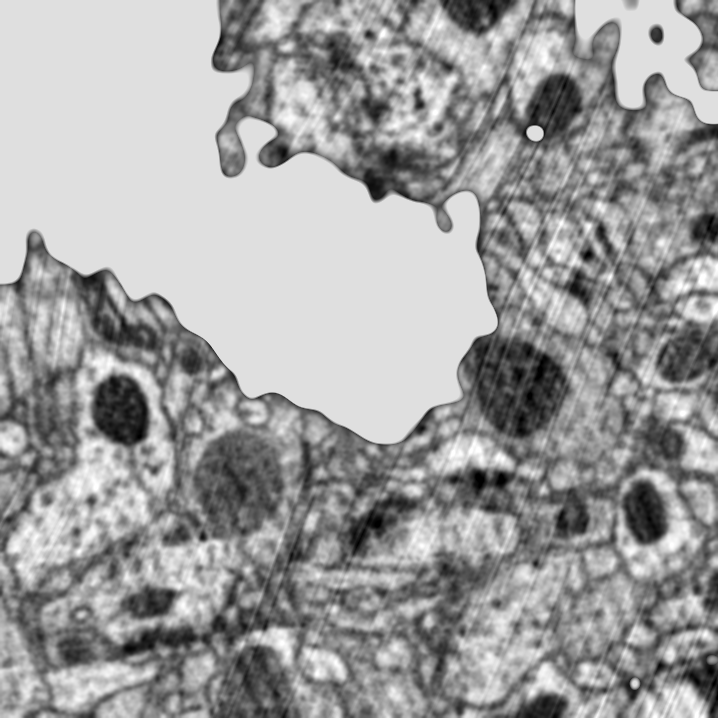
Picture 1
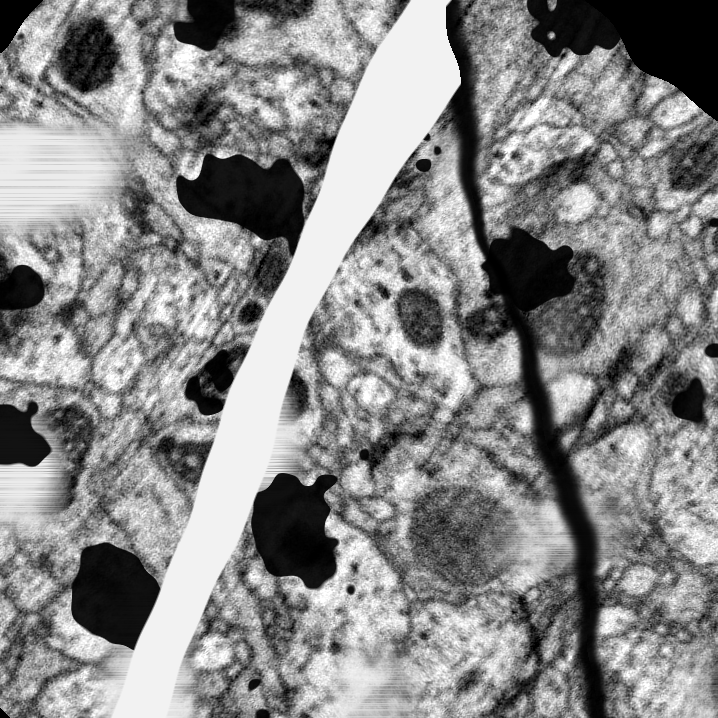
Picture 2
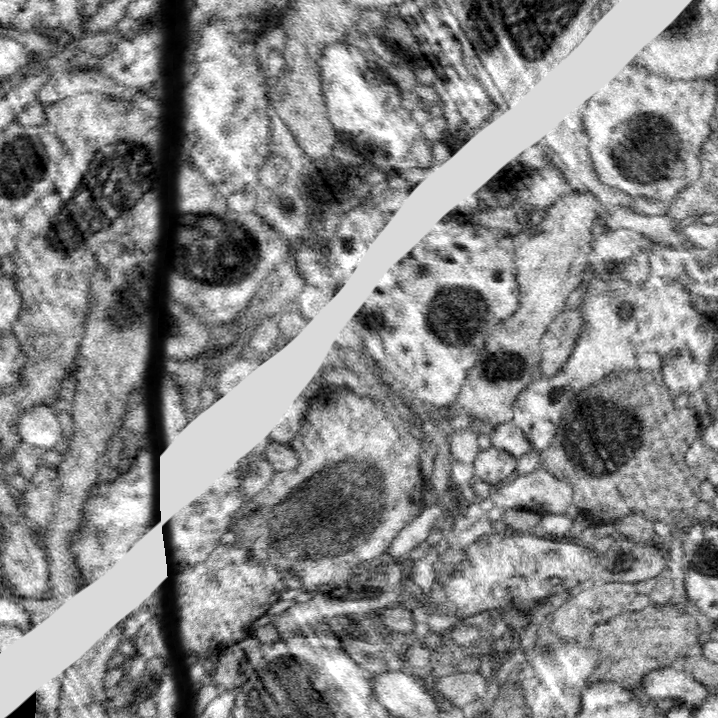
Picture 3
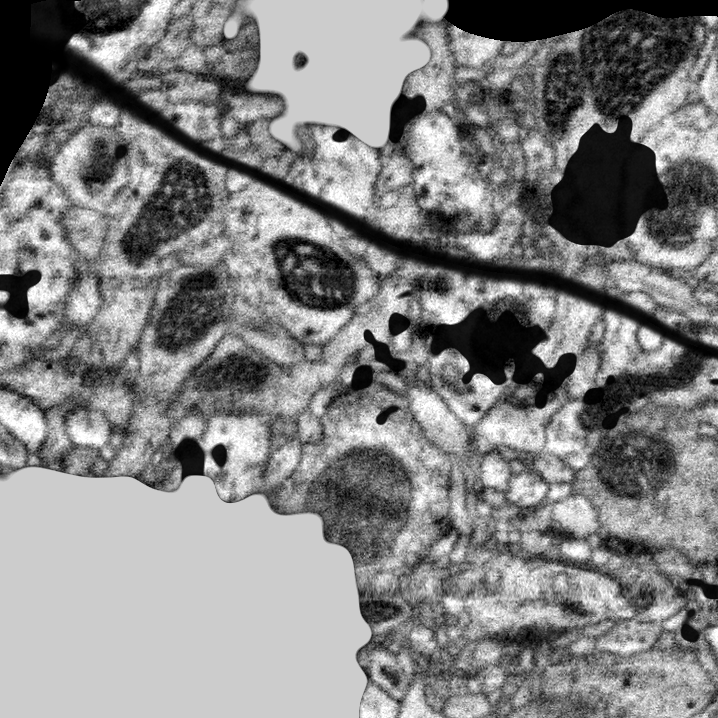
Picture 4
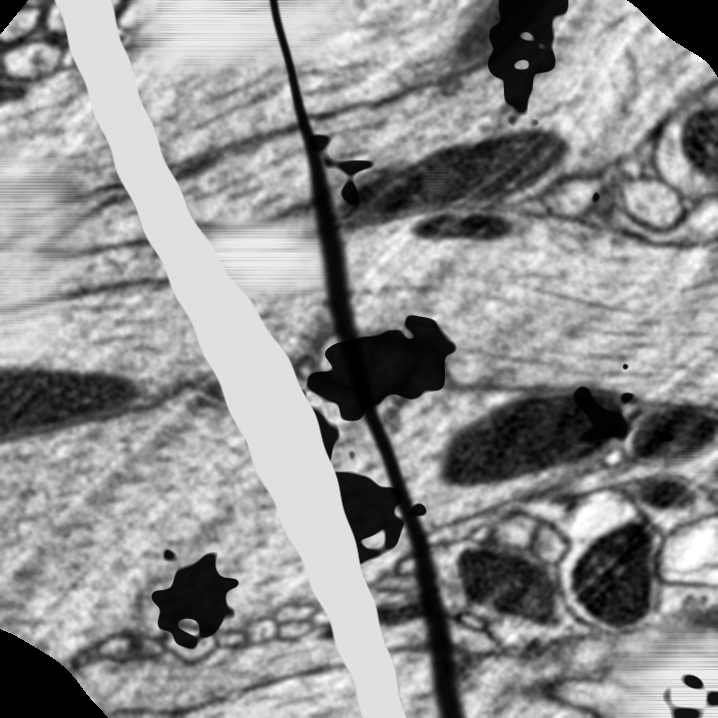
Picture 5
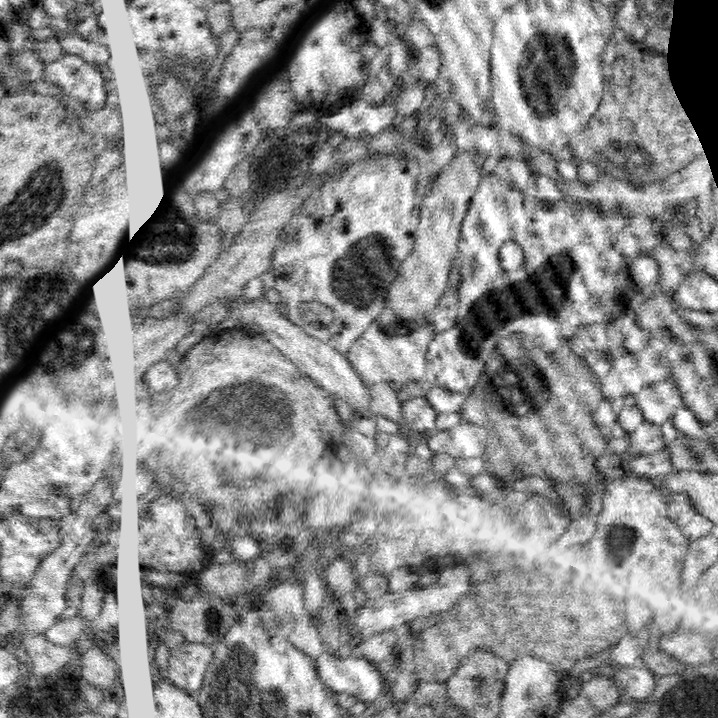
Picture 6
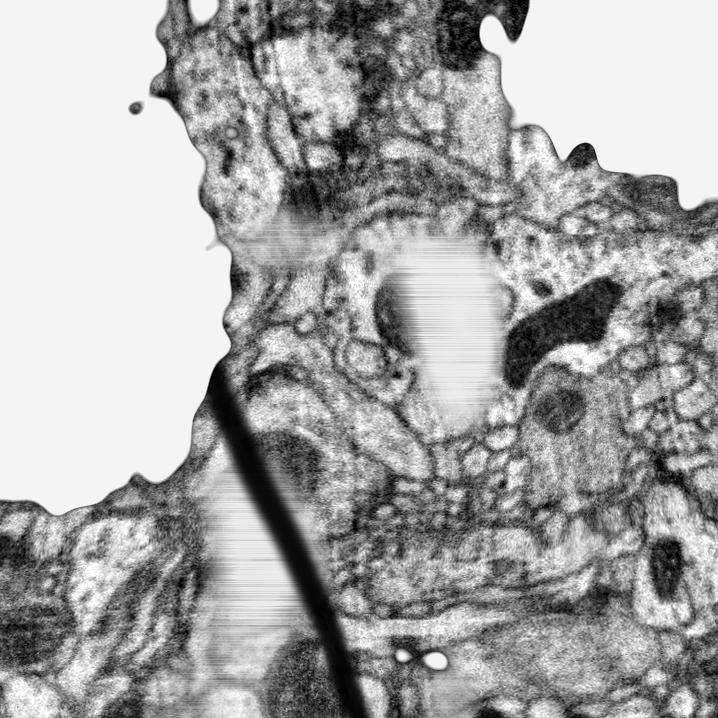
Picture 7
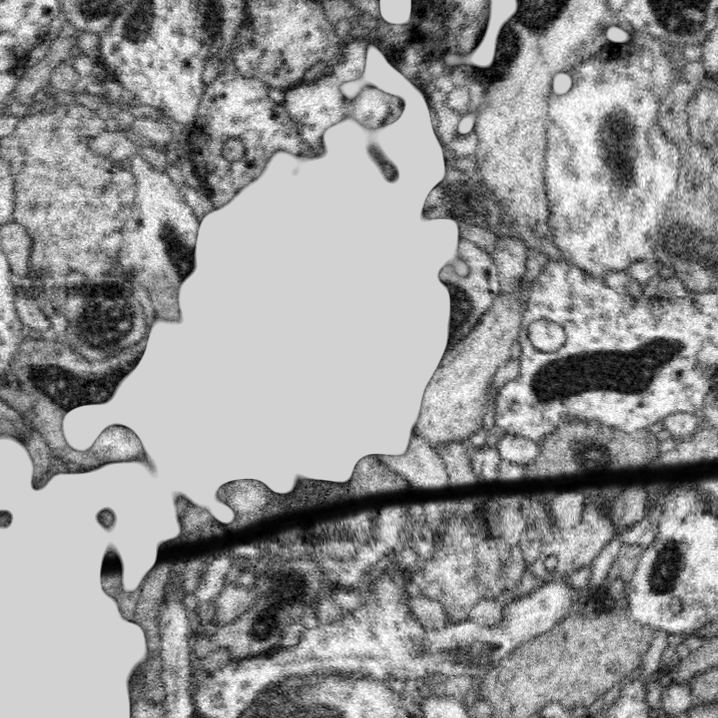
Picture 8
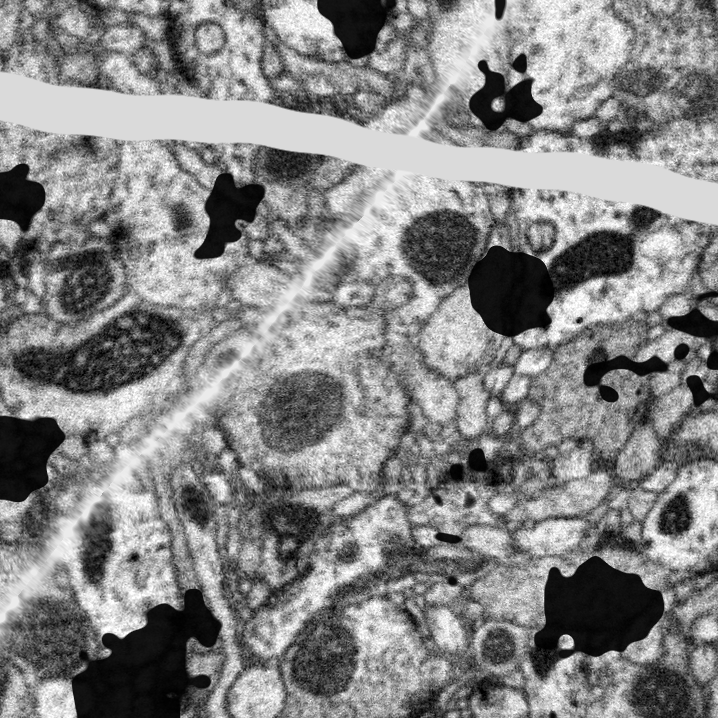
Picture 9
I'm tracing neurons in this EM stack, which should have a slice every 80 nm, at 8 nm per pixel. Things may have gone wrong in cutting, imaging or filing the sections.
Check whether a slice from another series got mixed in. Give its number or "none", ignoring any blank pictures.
5

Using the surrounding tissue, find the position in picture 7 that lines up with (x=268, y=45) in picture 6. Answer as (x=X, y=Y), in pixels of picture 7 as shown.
(x=225, y=43)

